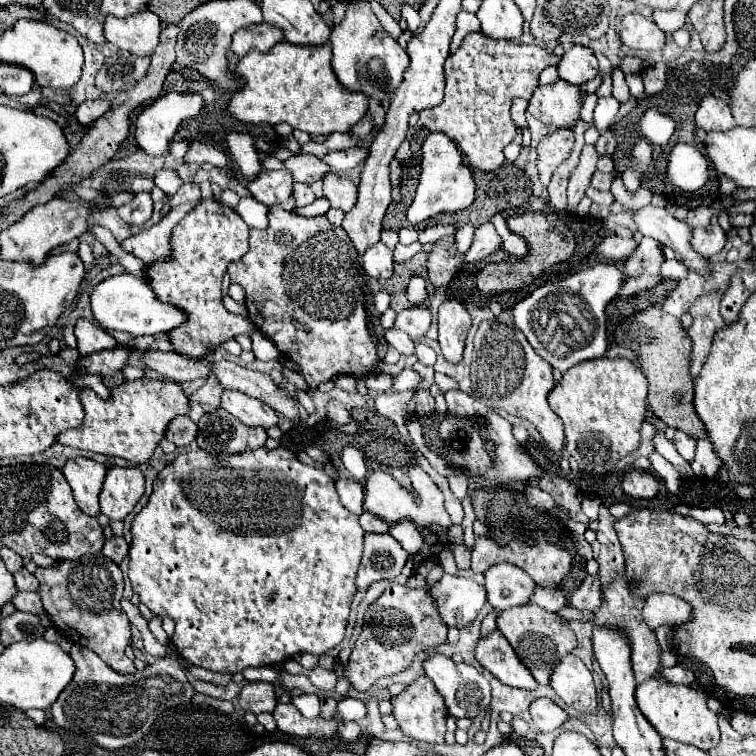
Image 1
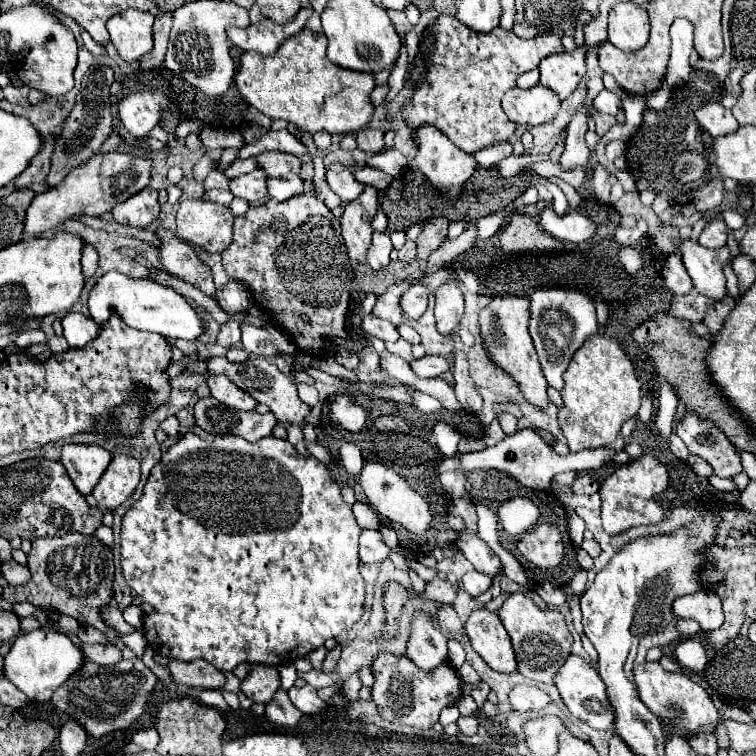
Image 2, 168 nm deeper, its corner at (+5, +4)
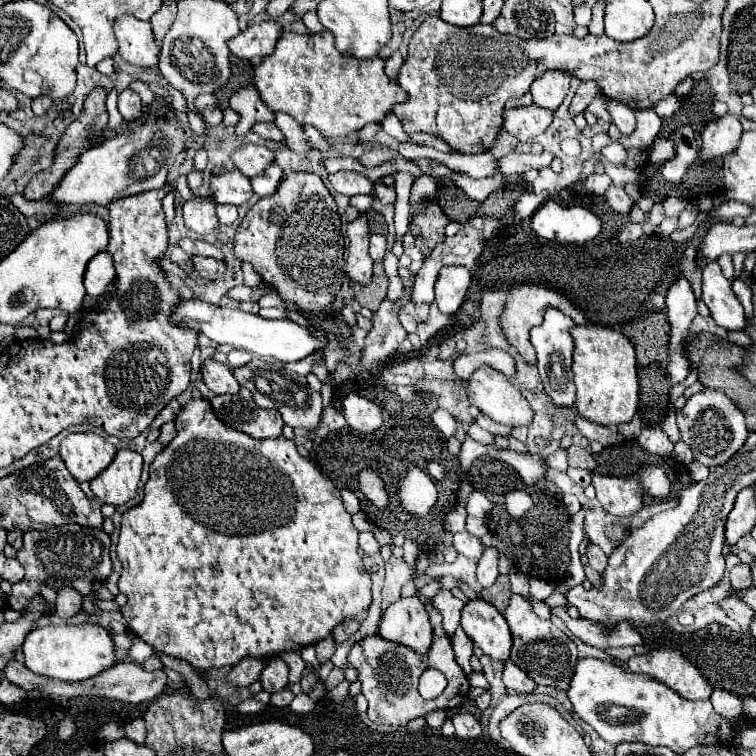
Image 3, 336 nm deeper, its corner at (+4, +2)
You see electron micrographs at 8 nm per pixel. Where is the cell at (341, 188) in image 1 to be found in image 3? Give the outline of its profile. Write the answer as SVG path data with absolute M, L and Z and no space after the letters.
M346 170L330 174L330 184L332 184L334 192L338 192L342 196L370 194L374 188L374 182L370 182L368 178L356 174L356 172L346 172Z

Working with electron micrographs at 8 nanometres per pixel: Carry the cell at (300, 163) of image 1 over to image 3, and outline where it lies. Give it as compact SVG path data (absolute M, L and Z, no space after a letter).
M244 144L238 150L234 150L232 160L242 174L246 174L248 178L254 178L266 172L274 164L274 152L268 150L266 146Z

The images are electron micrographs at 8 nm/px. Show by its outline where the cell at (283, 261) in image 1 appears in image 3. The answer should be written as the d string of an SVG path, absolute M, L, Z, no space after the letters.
M292 172L280 182L274 196L256 202L236 228L234 256L250 262L278 296L300 312L326 316L340 294L344 272L344 236L336 202L316 174Z

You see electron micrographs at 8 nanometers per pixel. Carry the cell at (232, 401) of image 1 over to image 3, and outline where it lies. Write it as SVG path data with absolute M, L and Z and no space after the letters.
M206 360L202 366L202 378L204 384L214 392L214 394L238 394L240 386L236 382L236 378L232 376L230 368L226 364L220 364L216 360Z

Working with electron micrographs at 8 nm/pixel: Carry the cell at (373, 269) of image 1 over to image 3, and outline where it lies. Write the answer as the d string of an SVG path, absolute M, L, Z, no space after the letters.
M372 234L370 236L370 256L374 262L382 262L386 254L386 236Z

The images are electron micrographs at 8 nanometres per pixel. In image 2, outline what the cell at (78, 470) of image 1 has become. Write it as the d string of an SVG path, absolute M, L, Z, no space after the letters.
M65 444L61 462L67 468L67 474L71 476L75 488L87 496L99 482L101 474L111 462L111 454L97 444L85 446L85 444Z

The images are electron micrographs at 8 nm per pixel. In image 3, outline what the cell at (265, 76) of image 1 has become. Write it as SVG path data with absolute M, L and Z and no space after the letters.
M326 30L320 34L294 34L284 32L276 44L276 52L262 58L258 66L254 66L254 86L262 98L262 102L272 112L286 112L302 126L314 126L324 138L346 136L364 128L370 122L382 122L386 112L392 110L394 104L406 100L406 92L392 84L384 72L384 60L372 58L366 62L356 62L354 58L340 56L334 50L334 36Z

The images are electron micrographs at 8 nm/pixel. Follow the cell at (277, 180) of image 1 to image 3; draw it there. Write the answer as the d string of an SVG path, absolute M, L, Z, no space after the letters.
M232 170L220 176L212 176L210 182L212 188L212 196L218 204L234 204L240 206L244 202L248 202L254 194L250 178L246 178L242 172Z

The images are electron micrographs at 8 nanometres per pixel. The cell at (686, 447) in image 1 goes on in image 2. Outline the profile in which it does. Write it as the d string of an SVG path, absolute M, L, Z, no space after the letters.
M687 410L677 422L675 432L691 454L711 464L717 476L731 478L743 470L739 450L729 444L727 436L715 424L709 424L709 420L701 420L701 416L693 416L693 412Z

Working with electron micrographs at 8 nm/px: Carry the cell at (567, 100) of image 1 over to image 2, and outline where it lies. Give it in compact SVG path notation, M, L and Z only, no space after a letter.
M537 84L531 90L513 88L503 96L503 112L515 126L539 126L557 116L559 98L549 88Z

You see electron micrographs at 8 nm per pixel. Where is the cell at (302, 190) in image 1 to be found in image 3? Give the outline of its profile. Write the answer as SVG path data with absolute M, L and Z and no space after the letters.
M274 164L270 170L266 170L266 174L260 174L258 178L252 178L252 188L256 194L260 196L272 196L276 192L276 186L280 186L280 180L284 178L284 170Z

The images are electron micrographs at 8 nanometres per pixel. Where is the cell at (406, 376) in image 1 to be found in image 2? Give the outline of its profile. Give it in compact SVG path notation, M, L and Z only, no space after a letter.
M425 356L425 358L413 360L411 368L423 378L431 378L431 376L441 376L443 372L449 372L451 362L445 356Z

